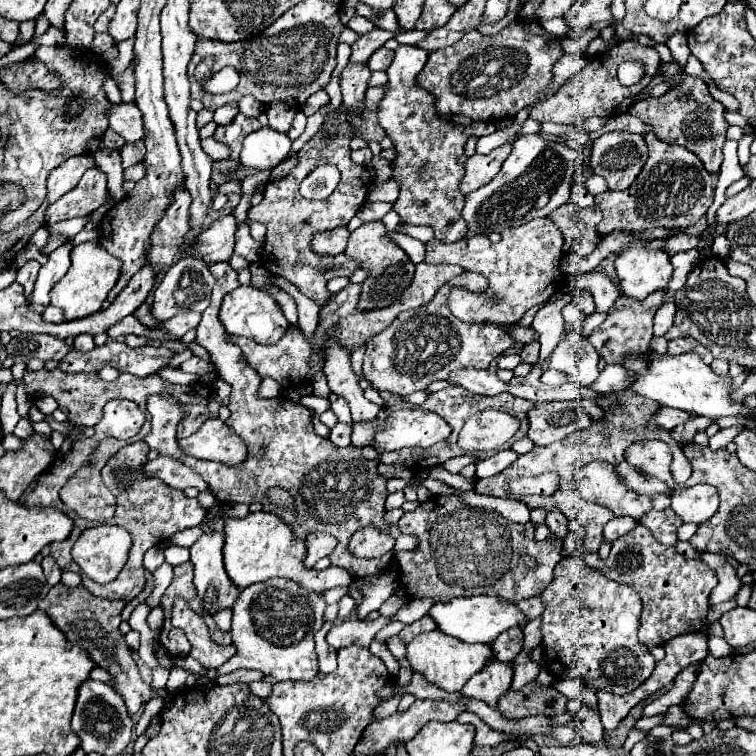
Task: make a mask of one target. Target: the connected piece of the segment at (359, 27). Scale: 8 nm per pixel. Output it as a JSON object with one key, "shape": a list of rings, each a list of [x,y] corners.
{"shape":[[[356,14],[356,16],[348,22],[348,28],[352,28],[352,30],[354,30],[354,32],[358,32],[358,34],[366,34],[366,32],[370,32],[370,30],[372,30],[372,22]]]}

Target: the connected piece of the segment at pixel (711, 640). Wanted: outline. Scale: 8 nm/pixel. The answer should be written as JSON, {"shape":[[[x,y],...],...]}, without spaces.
{"shape":[[[711,636],[708,638],[708,654],[719,658],[727,655],[731,655],[734,652],[732,646],[730,646],[722,637]]]}

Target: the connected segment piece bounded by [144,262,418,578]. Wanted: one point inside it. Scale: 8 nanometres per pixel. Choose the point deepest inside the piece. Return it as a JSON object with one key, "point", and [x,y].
{"point":[336,490]}

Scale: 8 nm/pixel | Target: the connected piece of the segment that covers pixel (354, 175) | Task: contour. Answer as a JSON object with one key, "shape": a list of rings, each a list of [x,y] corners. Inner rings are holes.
{"shape":[[[338,116],[338,134],[334,140],[322,144],[324,140],[320,138],[320,134],[316,134],[300,152],[298,152],[298,164],[290,170],[288,176],[284,176],[282,180],[270,180],[264,188],[264,198],[258,206],[252,206],[248,210],[248,216],[260,224],[264,224],[266,230],[266,242],[264,242],[264,250],[260,256],[260,262],[264,264],[264,268],[274,276],[282,276],[288,282],[292,282],[302,294],[306,294],[308,298],[312,298],[318,306],[320,304],[328,304],[328,300],[332,298],[332,294],[326,290],[326,282],[328,276],[324,272],[318,270],[318,266],[324,266],[326,260],[318,254],[312,256],[310,250],[310,240],[314,234],[322,232],[322,230],[332,230],[334,226],[346,226],[356,212],[360,210],[360,206],[366,200],[366,194],[372,186],[370,180],[370,172],[366,166],[358,166],[352,162],[350,158],[350,132],[348,132],[348,124],[342,116]],[[322,164],[336,164],[342,172],[340,184],[334,190],[334,194],[326,200],[306,200],[300,196],[298,186],[300,182],[310,174],[310,170],[314,170],[316,166]]]}

